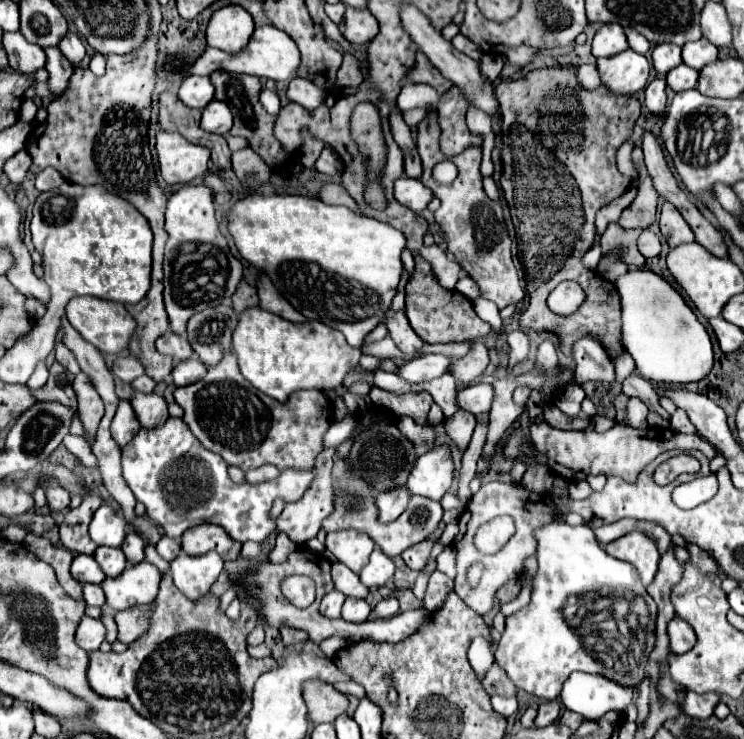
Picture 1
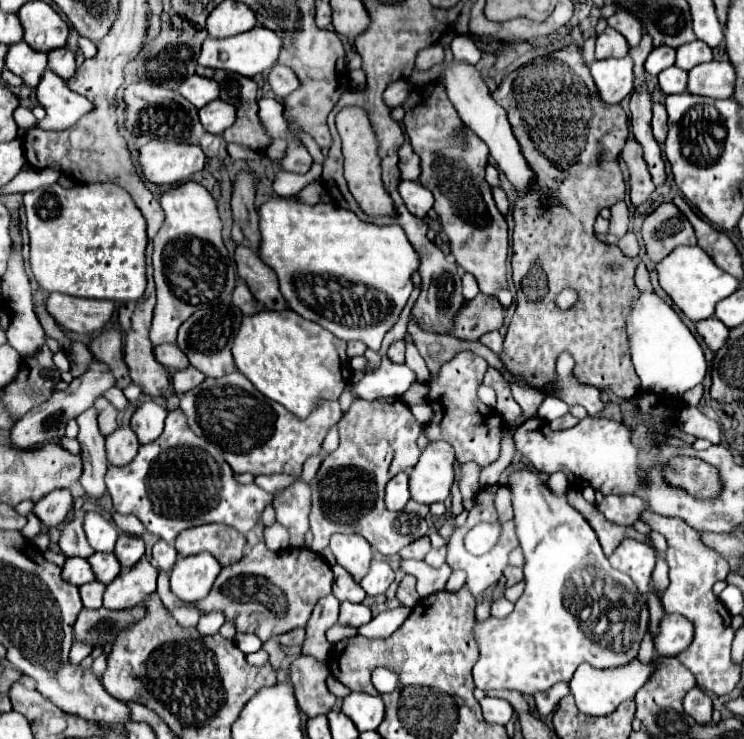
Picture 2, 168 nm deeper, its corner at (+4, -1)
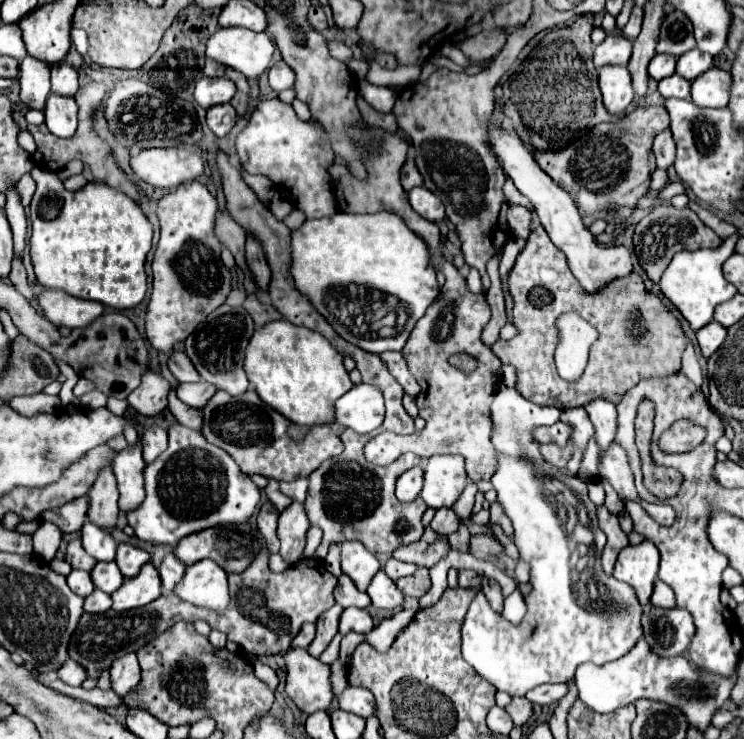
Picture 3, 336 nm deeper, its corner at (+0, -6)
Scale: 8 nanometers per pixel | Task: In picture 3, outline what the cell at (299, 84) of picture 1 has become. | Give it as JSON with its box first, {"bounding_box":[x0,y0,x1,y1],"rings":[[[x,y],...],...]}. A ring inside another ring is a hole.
{"bounding_box":[268,60,294,92],"rings":[[[280,60],[280,62],[276,62],[272,68],[270,68],[270,72],[268,72],[268,82],[270,82],[270,86],[276,90],[276,92],[282,92],[282,90],[286,90],[286,88],[292,88],[294,86],[294,72],[290,70],[290,66],[284,62],[284,60]]]}

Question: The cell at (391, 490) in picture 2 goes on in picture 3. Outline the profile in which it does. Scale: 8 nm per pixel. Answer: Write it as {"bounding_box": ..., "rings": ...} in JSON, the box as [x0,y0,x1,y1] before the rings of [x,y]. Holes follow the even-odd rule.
{"bounding_box":[396,466,424,502],"rings":[[[414,466],[408,472],[404,472],[396,482],[396,498],[400,502],[412,502],[422,490],[422,476],[424,472],[420,466]]]}

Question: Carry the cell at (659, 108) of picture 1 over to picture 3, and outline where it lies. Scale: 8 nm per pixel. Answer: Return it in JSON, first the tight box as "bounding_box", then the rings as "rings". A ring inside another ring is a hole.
{"bounding_box":[654,128,676,170],"rings":[[[666,128],[662,130],[656,138],[654,138],[654,158],[656,158],[656,166],[658,168],[664,168],[668,170],[674,160],[676,160],[676,146],[674,146],[674,140],[672,140],[672,132]]]}

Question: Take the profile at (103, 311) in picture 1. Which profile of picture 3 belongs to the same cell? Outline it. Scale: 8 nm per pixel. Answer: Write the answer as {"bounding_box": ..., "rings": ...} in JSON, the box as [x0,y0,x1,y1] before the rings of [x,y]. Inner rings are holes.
{"bounding_box":[38,288,104,328],"rings":[[[48,288],[38,294],[38,306],[52,324],[68,328],[84,328],[104,312],[104,306],[98,302],[82,300],[62,290]]]}

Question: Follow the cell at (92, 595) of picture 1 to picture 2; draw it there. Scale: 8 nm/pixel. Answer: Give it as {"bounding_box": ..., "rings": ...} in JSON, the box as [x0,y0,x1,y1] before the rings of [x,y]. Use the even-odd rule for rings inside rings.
{"bounding_box":[80,581,104,609],"rings":[[[100,581],[86,583],[80,587],[80,597],[82,597],[82,603],[86,609],[102,607],[102,593],[104,593],[104,585]]]}

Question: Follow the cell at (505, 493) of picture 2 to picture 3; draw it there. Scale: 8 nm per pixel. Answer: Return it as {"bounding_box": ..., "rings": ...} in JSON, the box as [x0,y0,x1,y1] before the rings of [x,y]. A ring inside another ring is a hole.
{"bounding_box":[486,504,512,534],"rings":[[[492,504],[490,506],[490,522],[486,524],[486,528],[490,530],[494,524],[498,524],[498,526],[502,526],[502,530],[504,530],[504,534],[512,534],[512,522],[510,522],[510,518],[504,514],[504,510],[500,508],[500,504]]]}

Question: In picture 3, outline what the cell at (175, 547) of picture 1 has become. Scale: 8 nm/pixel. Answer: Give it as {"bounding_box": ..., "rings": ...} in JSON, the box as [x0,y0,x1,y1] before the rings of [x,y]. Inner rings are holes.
{"bounding_box":[160,554,186,594],"rings":[[[168,554],[164,560],[162,560],[162,564],[160,564],[160,582],[162,582],[162,592],[164,594],[170,594],[170,592],[174,592],[174,588],[176,588],[176,584],[182,580],[182,576],[184,576],[184,570],[186,570],[186,566],[174,556],[174,554]]]}

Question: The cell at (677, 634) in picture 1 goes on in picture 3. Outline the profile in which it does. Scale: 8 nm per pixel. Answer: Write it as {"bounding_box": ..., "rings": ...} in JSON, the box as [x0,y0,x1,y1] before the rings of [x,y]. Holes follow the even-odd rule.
{"bounding_box":[642,608,694,656],"rings":[[[646,608],[642,612],[644,640],[658,656],[684,654],[694,638],[694,620],[682,608]]]}

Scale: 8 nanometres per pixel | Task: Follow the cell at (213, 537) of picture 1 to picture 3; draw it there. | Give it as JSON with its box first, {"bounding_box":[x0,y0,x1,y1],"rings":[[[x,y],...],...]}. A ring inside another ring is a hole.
{"bounding_box":[174,522,262,572],"rings":[[[244,522],[244,524],[214,526],[214,528],[206,528],[202,532],[190,534],[190,536],[186,536],[186,538],[182,538],[178,542],[178,546],[174,548],[174,554],[184,564],[194,564],[194,562],[198,562],[202,558],[210,558],[218,566],[222,566],[226,572],[244,572],[244,568],[250,566],[252,560],[258,556],[260,548],[262,546],[260,546],[258,534],[252,530],[252,526],[248,522]]]}

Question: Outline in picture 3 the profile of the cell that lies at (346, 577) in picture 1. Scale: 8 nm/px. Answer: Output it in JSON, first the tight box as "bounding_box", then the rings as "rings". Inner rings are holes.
{"bounding_box":[334,576,370,608],"rings":[[[340,576],[338,578],[338,586],[334,588],[334,600],[342,606],[342,608],[368,608],[370,606],[370,596],[366,592],[360,592],[354,582],[348,576]]]}

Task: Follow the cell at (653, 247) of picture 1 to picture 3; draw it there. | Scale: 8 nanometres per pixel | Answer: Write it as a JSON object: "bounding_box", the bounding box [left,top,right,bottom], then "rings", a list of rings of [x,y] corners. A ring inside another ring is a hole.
{"bounding_box":[488,124,632,294],"rings":[[[488,124],[490,128],[490,142],[492,148],[498,156],[498,160],[502,158],[502,168],[504,172],[514,180],[516,188],[530,198],[530,202],[536,208],[536,214],[542,222],[542,226],[546,228],[546,232],[550,234],[552,242],[566,254],[568,258],[568,266],[572,270],[572,274],[576,276],[576,280],[580,282],[580,286],[594,294],[598,290],[602,290],[608,282],[622,278],[626,274],[632,272],[632,258],[630,252],[624,246],[602,246],[594,242],[594,236],[582,226],[582,216],[578,212],[578,208],[574,206],[572,198],[568,196],[566,190],[562,190],[558,184],[552,182],[552,178],[542,172],[542,168],[534,162],[532,152],[522,144],[522,140],[518,138],[518,134],[514,134],[512,128],[504,130],[502,124]]]}

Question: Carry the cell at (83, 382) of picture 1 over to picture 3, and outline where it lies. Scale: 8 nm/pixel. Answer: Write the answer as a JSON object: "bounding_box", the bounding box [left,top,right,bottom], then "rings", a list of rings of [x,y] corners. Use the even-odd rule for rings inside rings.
{"bounding_box":[88,468,118,530],"rings":[[[104,468],[94,488],[90,490],[90,510],[88,518],[94,524],[100,524],[102,530],[112,530],[118,520],[118,488],[112,468]]]}

